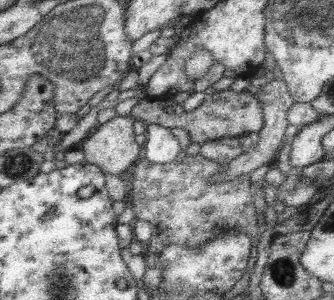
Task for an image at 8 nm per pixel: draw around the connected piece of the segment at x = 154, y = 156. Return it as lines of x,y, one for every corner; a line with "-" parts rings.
155,123
146,124
145,127
146,142
142,145
140,158
155,164
176,161
176,156
181,151
180,144
170,130

